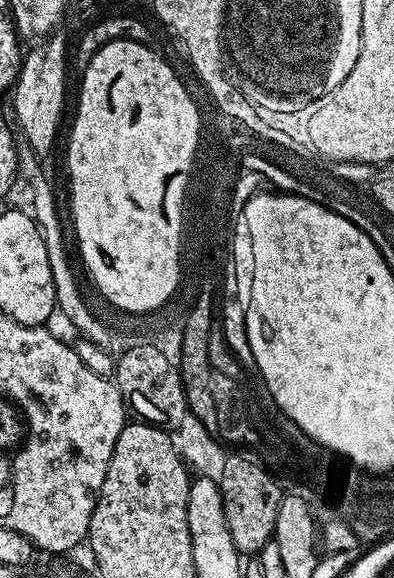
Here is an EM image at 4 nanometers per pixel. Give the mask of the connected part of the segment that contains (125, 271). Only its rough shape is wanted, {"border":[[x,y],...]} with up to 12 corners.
{"border":[[150,45],[82,69],[74,234],[112,307],[177,296],[196,113]]}

